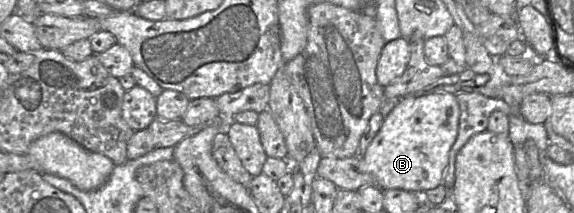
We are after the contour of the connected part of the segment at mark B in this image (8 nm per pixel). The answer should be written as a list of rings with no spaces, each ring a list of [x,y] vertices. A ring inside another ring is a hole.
[[[433,93],[426,95],[408,95],[384,118],[382,126],[366,152],[361,156],[374,178],[374,185],[380,189],[402,189],[424,195],[424,192],[434,189],[443,182],[449,162],[449,152],[454,144],[459,126],[460,109],[453,93]]]

